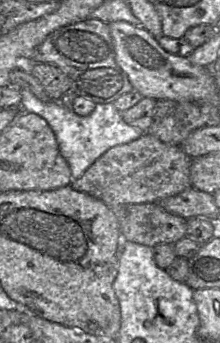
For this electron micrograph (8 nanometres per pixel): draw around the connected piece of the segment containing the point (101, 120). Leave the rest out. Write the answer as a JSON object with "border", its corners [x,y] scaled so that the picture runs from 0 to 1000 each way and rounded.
{"border":[[[123,259],[91,265],[100,297],[86,321],[168,332],[214,353],[255,397],[273,446],[314,481],[332,525],[373,516],[500,431],[605,411],[659,388],[636,373],[577,362],[518,300],[445,300],[409,335],[359,338],[332,318],[286,312],[264,294],[195,297]]]}

